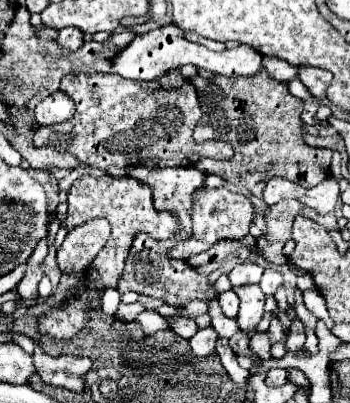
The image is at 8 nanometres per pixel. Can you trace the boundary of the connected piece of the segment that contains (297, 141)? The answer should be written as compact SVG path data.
M260 70L252 78L226 78L212 76L210 80L190 76L194 84L202 118L194 128L194 140L226 140L234 146L234 156L226 162L202 158L194 166L204 174L218 174L234 186L246 188L250 194L260 198L270 178L282 176L304 188L312 188L330 176L332 150L312 148L302 140L302 100L294 98L284 82L266 78Z

